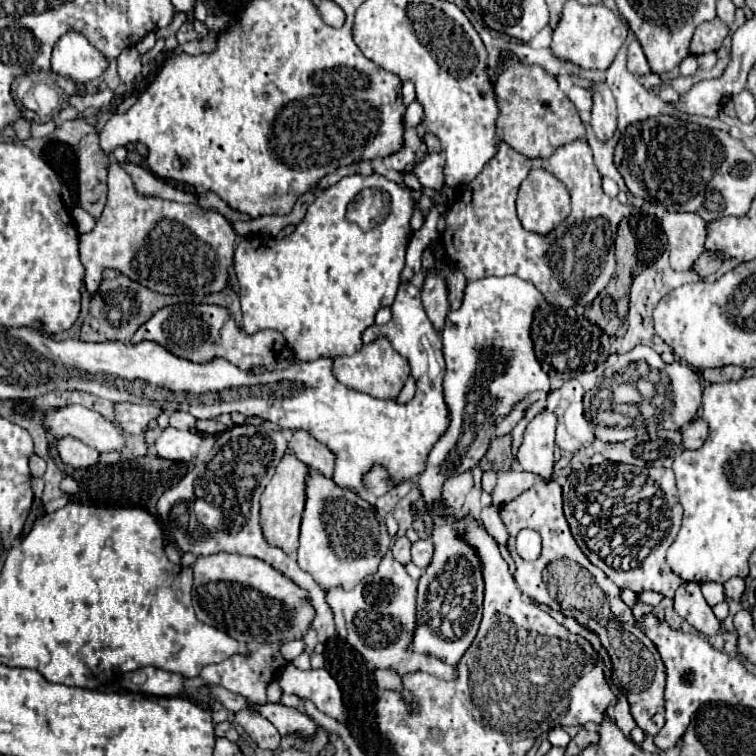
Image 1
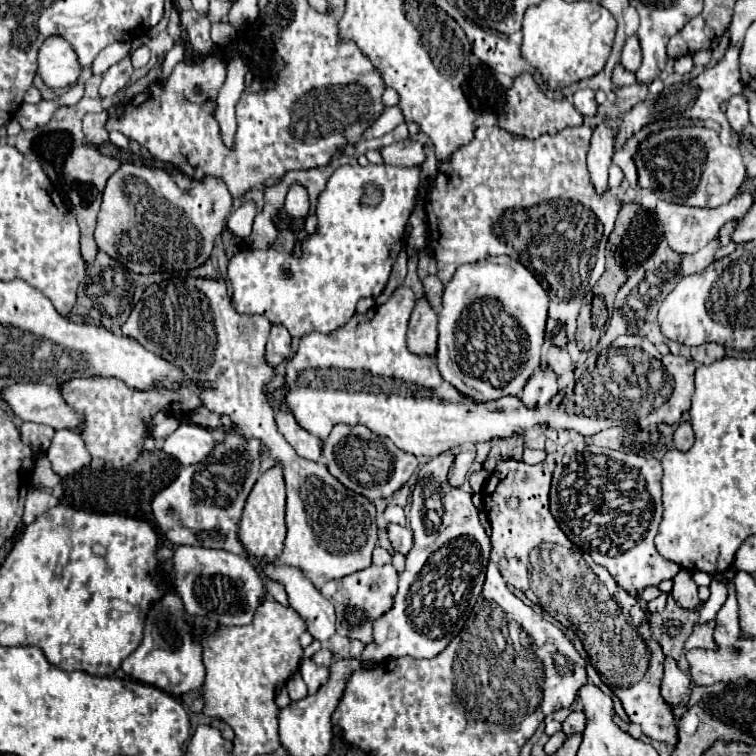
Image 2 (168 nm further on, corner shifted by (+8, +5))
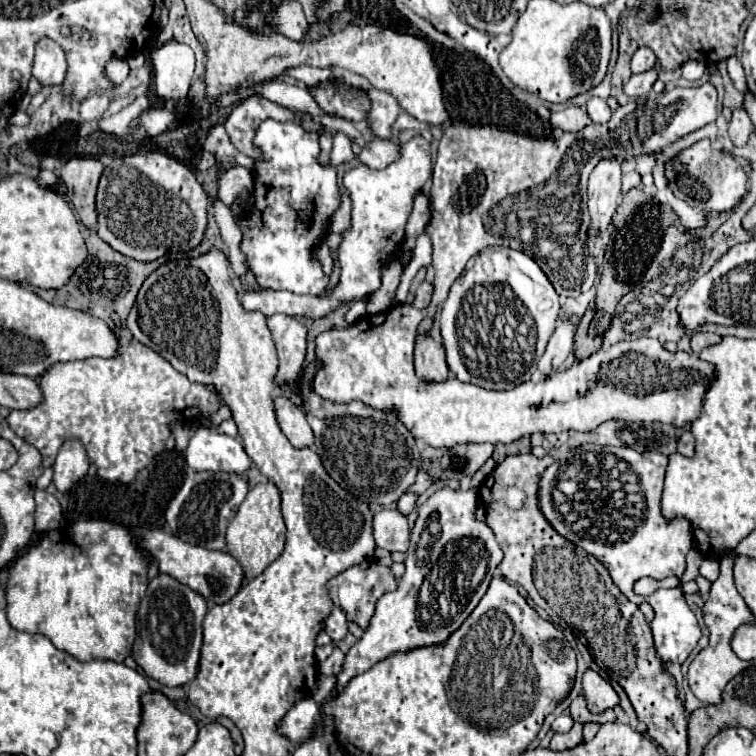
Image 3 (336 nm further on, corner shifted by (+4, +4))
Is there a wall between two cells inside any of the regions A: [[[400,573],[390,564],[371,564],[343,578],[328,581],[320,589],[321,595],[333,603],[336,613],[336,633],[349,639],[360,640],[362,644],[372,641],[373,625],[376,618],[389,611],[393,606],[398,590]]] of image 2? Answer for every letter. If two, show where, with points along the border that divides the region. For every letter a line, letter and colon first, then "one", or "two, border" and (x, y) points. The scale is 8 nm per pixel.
A: one

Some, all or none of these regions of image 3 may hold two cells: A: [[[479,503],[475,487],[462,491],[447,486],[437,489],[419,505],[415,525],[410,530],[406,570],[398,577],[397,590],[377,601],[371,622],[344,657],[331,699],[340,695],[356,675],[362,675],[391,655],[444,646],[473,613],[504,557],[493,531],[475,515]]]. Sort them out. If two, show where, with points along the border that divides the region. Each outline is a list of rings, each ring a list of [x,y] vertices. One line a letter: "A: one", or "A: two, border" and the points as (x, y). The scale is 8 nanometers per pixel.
A: one

